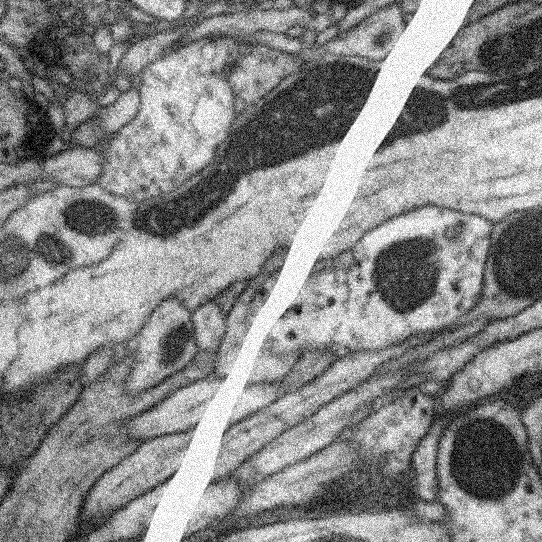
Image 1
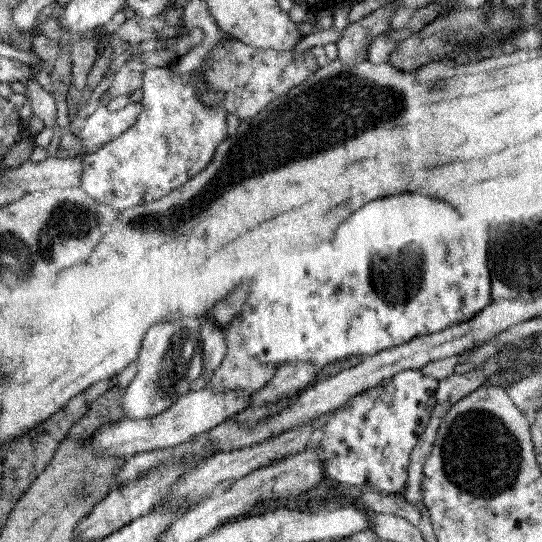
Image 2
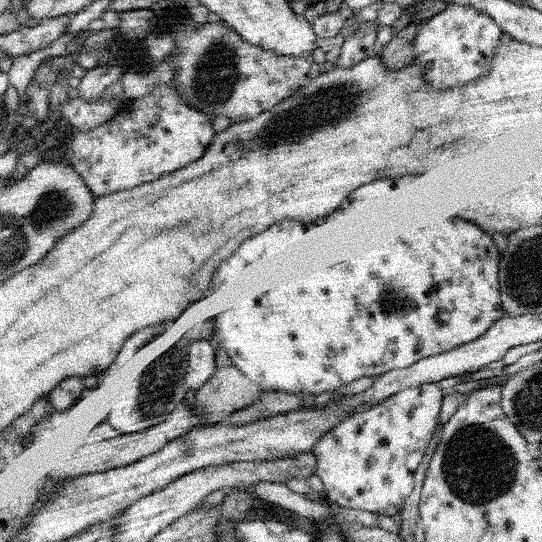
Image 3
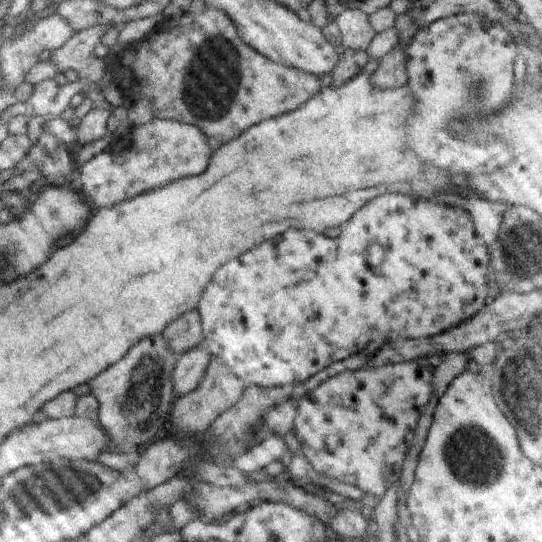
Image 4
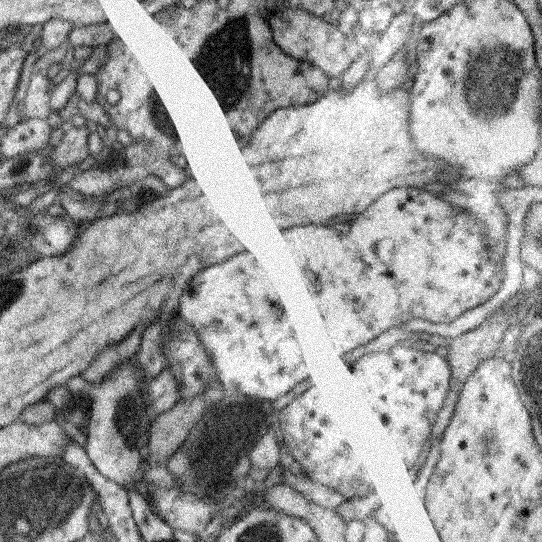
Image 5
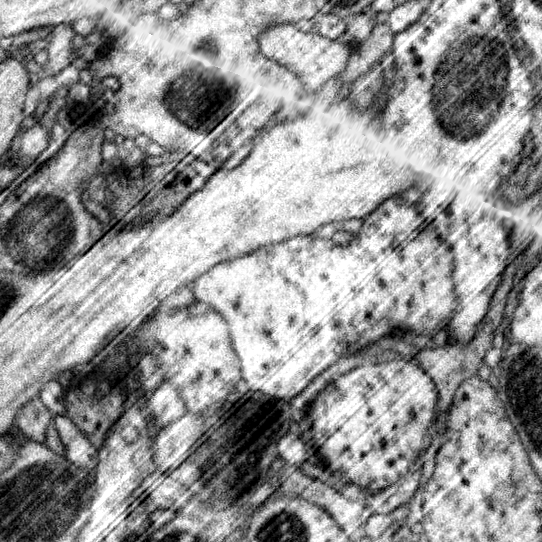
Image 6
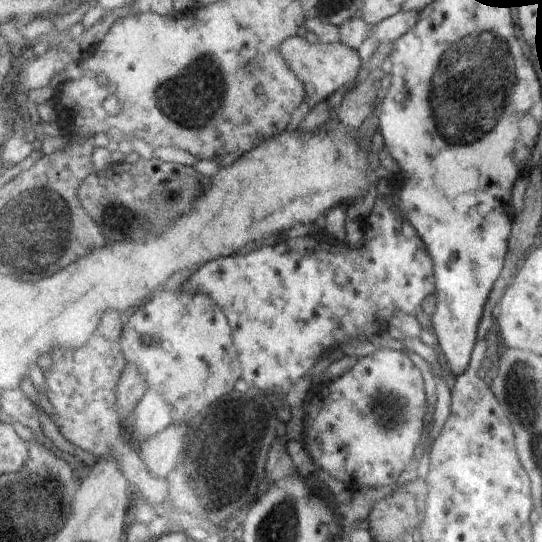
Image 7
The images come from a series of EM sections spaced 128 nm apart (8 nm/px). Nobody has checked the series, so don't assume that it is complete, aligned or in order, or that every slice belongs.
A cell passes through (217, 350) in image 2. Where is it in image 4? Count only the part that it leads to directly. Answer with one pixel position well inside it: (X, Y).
(189, 374)

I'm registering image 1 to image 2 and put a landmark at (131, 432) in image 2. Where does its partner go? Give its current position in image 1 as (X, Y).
(112, 427)

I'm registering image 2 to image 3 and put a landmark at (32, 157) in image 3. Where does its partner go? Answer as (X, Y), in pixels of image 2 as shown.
(37, 177)

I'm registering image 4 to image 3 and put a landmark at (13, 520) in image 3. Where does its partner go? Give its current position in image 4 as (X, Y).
(6, 509)

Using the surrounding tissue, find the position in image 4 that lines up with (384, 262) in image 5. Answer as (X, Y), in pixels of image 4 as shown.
(371, 270)

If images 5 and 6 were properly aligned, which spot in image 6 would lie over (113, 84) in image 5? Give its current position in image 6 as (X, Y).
(132, 79)

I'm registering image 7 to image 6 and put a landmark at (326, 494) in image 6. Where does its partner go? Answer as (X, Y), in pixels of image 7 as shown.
(320, 491)

